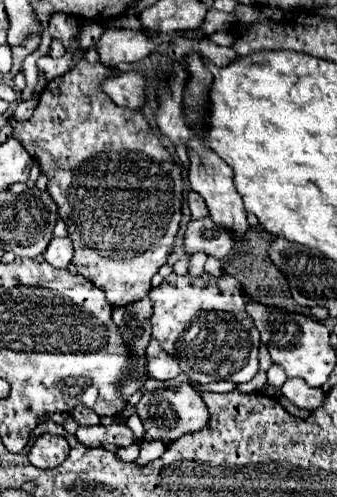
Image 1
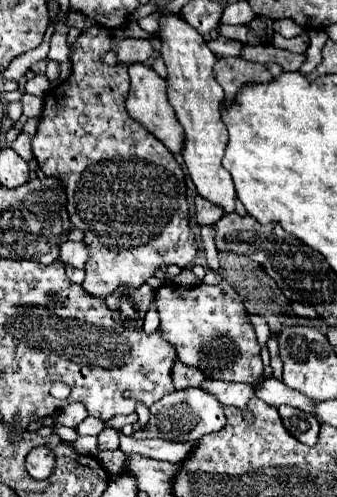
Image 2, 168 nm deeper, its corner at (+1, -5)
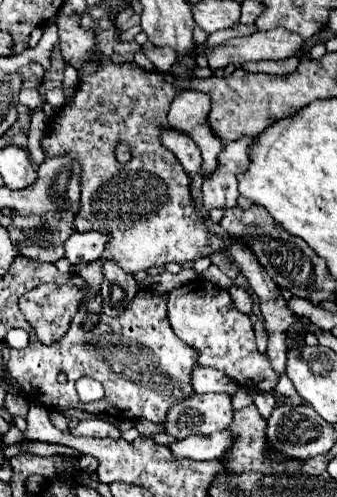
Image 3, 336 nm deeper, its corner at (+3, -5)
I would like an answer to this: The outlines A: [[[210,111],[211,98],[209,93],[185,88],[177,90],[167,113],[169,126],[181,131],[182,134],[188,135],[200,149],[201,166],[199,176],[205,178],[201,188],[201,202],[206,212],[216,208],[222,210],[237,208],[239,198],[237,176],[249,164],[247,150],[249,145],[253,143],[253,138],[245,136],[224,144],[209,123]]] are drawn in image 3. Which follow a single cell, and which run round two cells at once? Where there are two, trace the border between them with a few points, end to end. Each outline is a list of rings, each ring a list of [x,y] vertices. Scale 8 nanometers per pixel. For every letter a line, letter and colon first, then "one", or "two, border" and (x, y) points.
A: two, border (225, 144), (217, 156), (217, 167), (212, 174), (204, 177)

